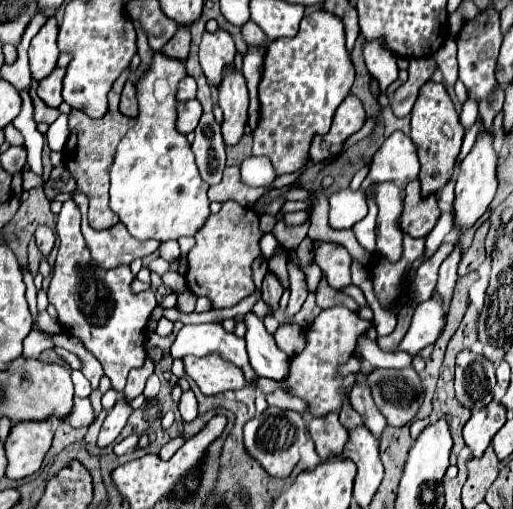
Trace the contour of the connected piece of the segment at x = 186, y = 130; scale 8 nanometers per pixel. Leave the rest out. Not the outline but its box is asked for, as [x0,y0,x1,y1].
[176,100,202,136]

